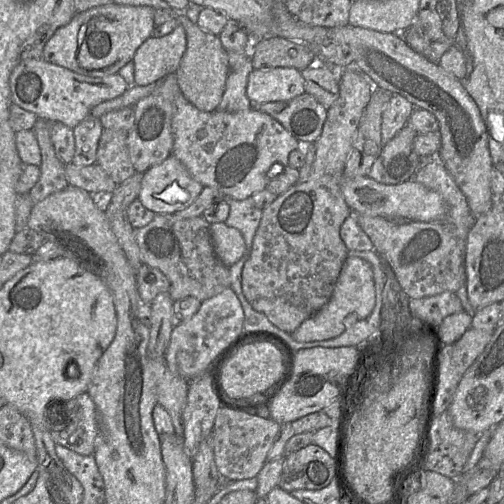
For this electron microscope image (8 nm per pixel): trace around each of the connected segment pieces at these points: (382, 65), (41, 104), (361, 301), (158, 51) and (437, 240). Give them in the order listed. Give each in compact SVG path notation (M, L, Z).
M350 24L327 28L330 43L344 43L355 55L354 62L378 89L406 98L414 109L432 113L439 124L441 148L437 154L467 199L474 218L487 213L495 203L491 190L493 161L486 125L480 110L460 80L438 64L413 51L397 33L379 32Z
M41 58L21 61L9 79L11 101L21 108L35 113L38 118L60 122L72 129L83 121L98 104L122 95L128 88L119 73L103 77L78 74Z
M348 256L330 300L290 335L297 342L325 341L336 338L356 322L367 318L373 311L375 302L374 277L370 263L359 257Z
M181 24L165 36L145 40L133 57L134 85L147 86L176 73L186 48L186 32Z
M354 214L359 226L370 238L374 246L374 251L391 267L395 277L400 284L403 292L409 299L419 299L423 297L435 296L445 291L456 292L466 281L466 270L464 263L464 256L462 250L459 248L457 238L454 234L453 228L447 222L417 222L417 221L402 221L398 219L386 219L380 216L372 217L366 215Z

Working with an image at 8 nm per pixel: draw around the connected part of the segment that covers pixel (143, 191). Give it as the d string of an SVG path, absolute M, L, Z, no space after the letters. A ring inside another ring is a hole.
M171 154L144 173L137 199L156 214L173 214L190 206L203 187Z

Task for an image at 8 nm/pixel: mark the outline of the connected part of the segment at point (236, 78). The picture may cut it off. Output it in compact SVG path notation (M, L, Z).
M250 54L239 69L230 70L221 102L216 110L240 112L254 106L246 95L248 77L253 70Z

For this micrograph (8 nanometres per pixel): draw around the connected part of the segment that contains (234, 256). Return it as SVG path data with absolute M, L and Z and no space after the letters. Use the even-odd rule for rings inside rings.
M225 222L212 223L210 234L217 257L227 267L235 264L244 255L246 243L238 229L227 226Z

